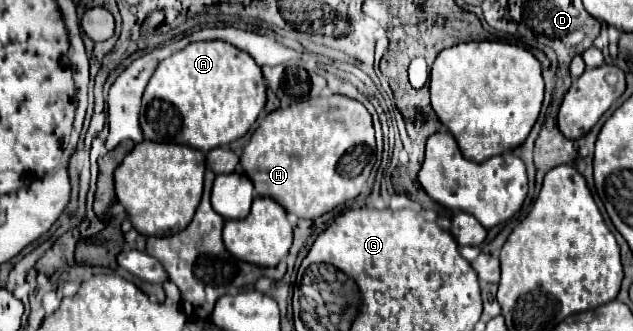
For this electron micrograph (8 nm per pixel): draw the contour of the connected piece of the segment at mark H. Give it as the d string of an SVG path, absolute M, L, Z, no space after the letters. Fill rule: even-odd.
M329 95L299 101L287 109L269 113L251 135L249 145L243 149L241 169L253 181L255 193L259 197L271 197L287 213L293 213L299 219L317 219L323 213L335 209L339 203L345 203L347 199L353 199L361 193L371 173L373 161L375 133L371 113L355 99L349 99L345 95ZM345 103L349 105L349 111L345 111Z

